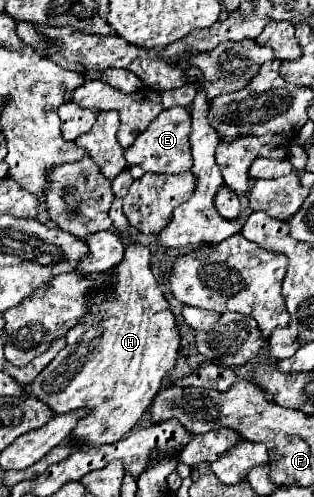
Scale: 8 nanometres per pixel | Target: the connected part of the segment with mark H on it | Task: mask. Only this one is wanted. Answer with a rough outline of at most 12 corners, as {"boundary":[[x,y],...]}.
{"boundary":[[130,239],[68,345],[30,385],[54,415],[90,409],[78,447],[120,441],[174,367],[180,335]]}

